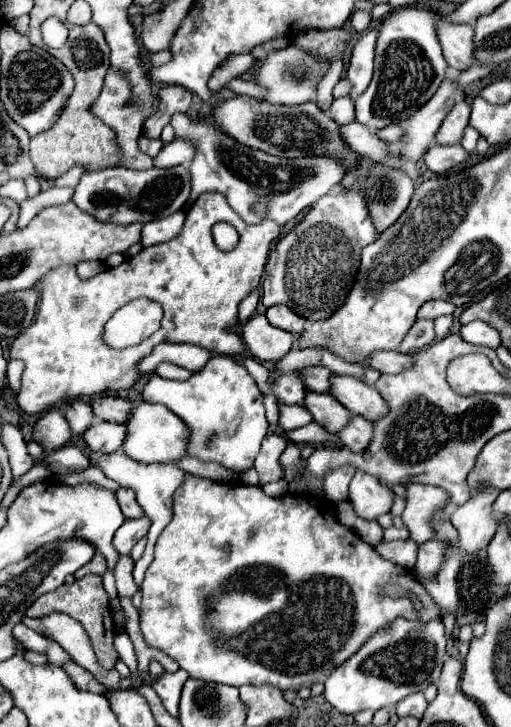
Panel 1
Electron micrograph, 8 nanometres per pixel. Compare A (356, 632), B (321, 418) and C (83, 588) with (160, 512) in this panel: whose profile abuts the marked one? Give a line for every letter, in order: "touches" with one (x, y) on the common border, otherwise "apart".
A: touches (163, 529)
B: apart
C: apart

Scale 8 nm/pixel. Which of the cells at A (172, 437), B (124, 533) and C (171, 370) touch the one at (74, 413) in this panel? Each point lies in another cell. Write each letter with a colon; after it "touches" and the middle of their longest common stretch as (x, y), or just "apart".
A: apart
B: apart
C: apart

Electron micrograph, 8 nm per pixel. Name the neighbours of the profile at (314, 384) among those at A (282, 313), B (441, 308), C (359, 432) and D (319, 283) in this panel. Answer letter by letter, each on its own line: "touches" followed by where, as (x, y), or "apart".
A: apart
B: apart
C: apart
D: apart

